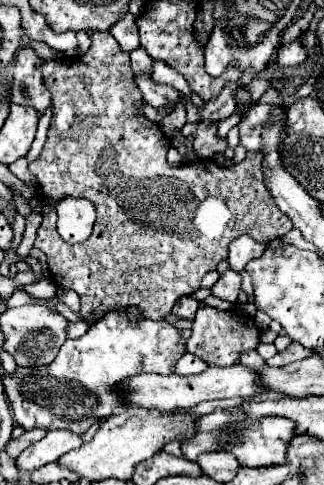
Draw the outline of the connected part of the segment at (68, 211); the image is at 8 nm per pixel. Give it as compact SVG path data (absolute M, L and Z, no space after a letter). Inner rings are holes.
M62 198L56 206L58 234L68 242L84 242L92 234L96 210L92 202L84 198Z

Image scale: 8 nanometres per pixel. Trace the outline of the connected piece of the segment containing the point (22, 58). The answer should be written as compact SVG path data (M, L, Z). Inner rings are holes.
M30 44L22 46L14 58L12 102L34 106L40 114L50 106L50 94L42 80L42 58Z

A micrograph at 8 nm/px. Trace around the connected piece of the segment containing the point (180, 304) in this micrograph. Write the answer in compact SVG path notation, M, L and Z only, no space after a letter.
M182 296L182 298L176 302L172 314L180 316L180 318L184 318L184 320L194 320L196 310L198 310L198 300L192 298L192 296Z

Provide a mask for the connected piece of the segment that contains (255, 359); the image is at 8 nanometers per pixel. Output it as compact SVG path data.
M256 350L242 353L238 362L255 371L266 363Z

